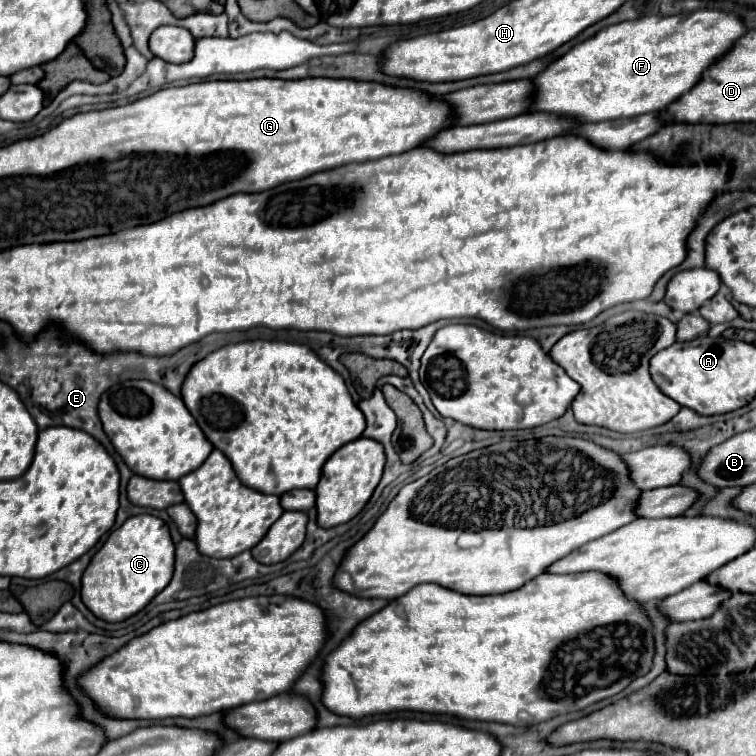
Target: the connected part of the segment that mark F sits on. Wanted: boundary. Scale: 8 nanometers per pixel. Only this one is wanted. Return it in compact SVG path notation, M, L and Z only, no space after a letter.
M697 10L667 18L643 16L603 28L533 76L541 96L537 96L537 110L529 112L563 116L579 124L659 112L691 90L703 70L745 32L747 26L741 18L721 10Z

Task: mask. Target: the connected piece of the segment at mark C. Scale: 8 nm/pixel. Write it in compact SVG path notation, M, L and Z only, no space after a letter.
M151 514L131 516L95 552L81 578L83 604L105 622L121 622L145 608L173 576L175 546L167 524Z

